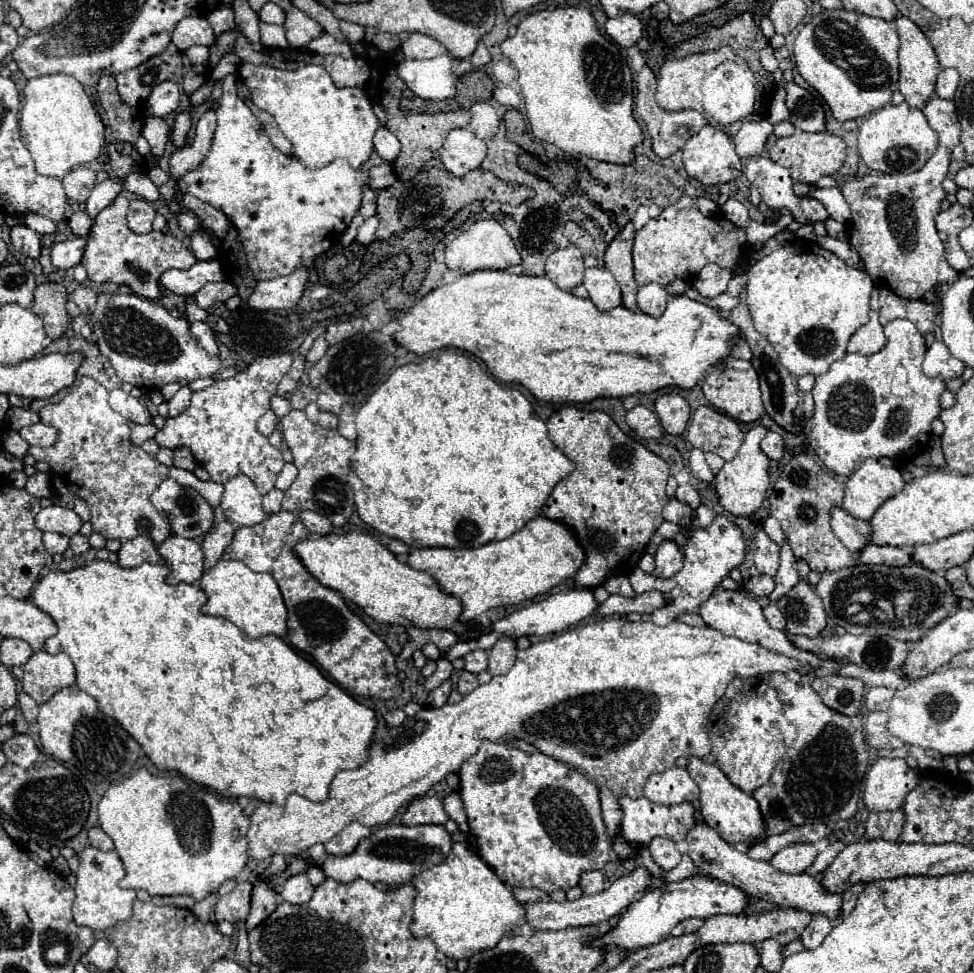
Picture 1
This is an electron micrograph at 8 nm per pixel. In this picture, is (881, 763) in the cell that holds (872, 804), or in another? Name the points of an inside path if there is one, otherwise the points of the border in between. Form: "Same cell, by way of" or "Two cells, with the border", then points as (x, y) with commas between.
Same cell, by way of (886, 790)

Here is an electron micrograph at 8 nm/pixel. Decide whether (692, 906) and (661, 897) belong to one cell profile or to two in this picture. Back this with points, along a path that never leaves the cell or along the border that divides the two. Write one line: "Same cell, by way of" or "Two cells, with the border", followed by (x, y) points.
Same cell, by way of (677, 901)

